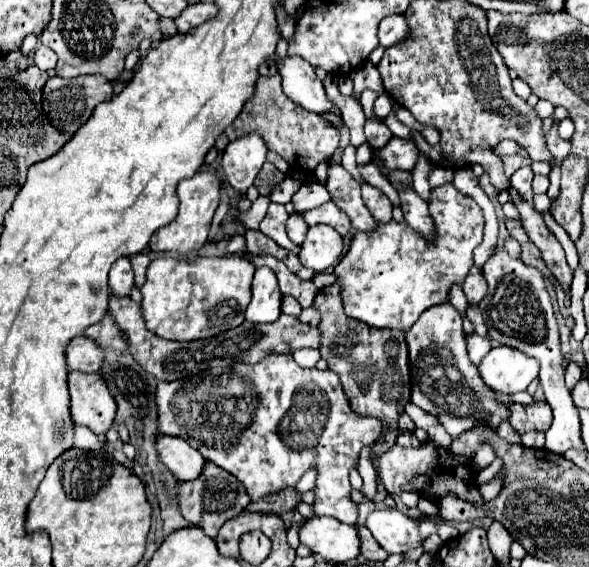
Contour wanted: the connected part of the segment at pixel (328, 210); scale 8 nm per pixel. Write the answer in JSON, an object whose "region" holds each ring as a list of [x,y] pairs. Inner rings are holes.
{"region":[[[334,202],[322,204],[320,208],[312,208],[312,210],[308,210],[308,212],[298,212],[298,216],[300,216],[306,224],[310,224],[310,226],[314,226],[314,224],[328,224],[328,226],[332,226],[338,234],[342,234],[342,236],[348,234],[350,228],[352,228],[348,216],[344,216],[344,212],[340,212],[340,208],[336,208]]]}

